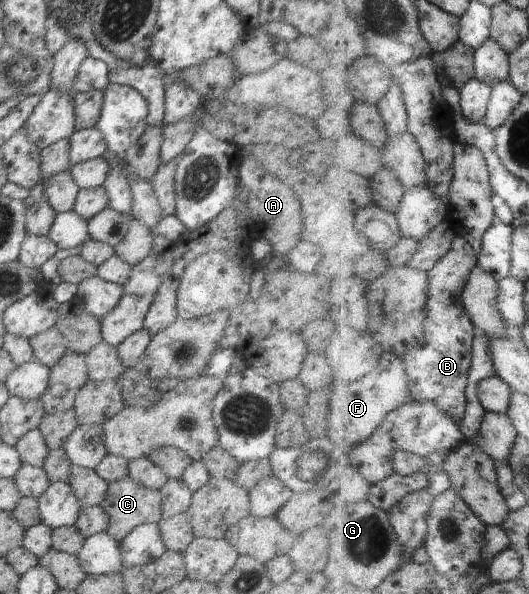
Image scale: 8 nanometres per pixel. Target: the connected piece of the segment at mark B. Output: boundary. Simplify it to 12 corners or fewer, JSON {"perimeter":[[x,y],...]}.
{"perimeter":[[466,237],[430,273],[424,345],[408,351],[414,397],[462,423],[474,363]]}

